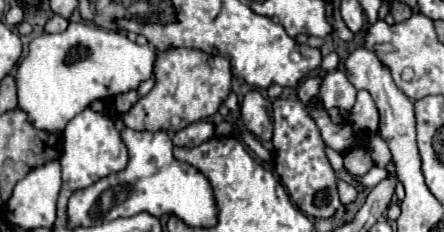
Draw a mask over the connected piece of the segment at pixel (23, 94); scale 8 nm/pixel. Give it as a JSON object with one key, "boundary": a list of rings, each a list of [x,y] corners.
{"boundary":[[[70,22],[68,30],[62,34],[42,34],[34,38],[28,46],[28,56],[18,66],[16,84],[18,84],[18,108],[24,108],[28,116],[32,116],[32,124],[40,130],[62,132],[62,128],[94,100],[112,98],[120,92],[136,90],[138,84],[152,76],[152,64],[156,60],[156,52],[150,46],[140,46],[128,40],[120,32]]]}

